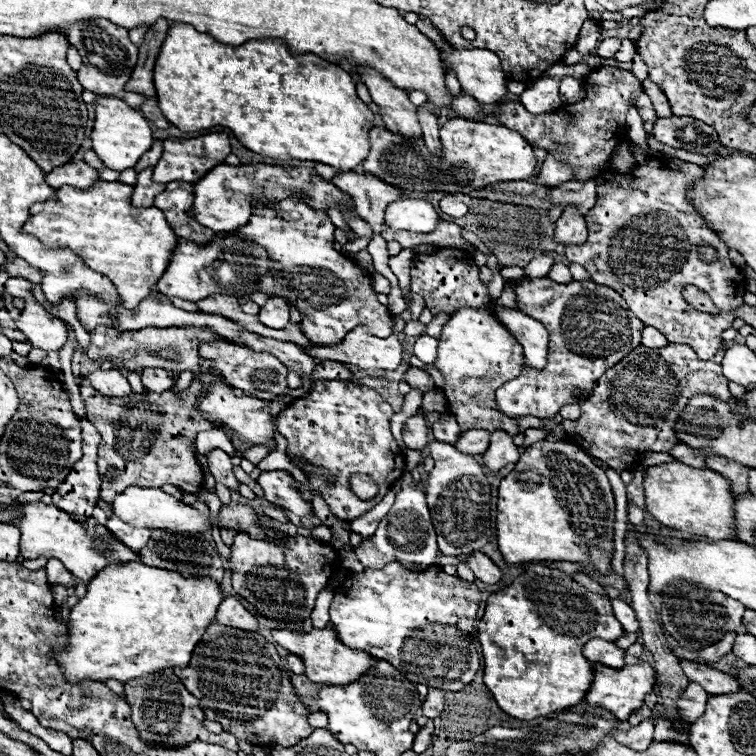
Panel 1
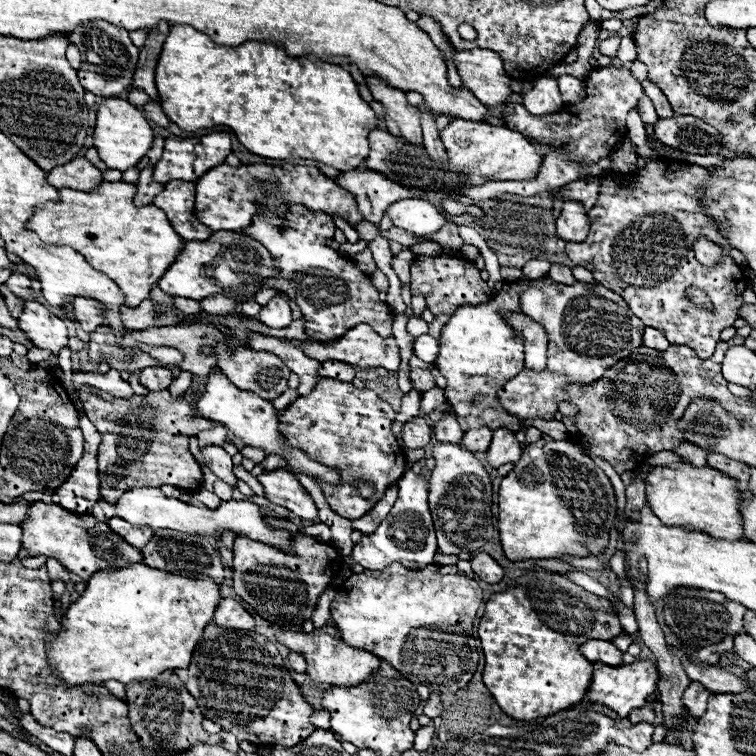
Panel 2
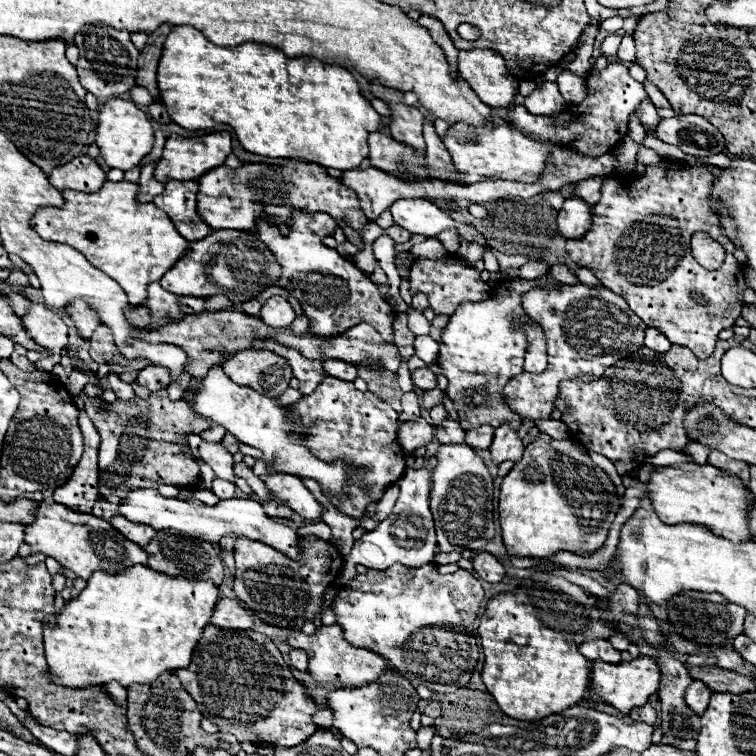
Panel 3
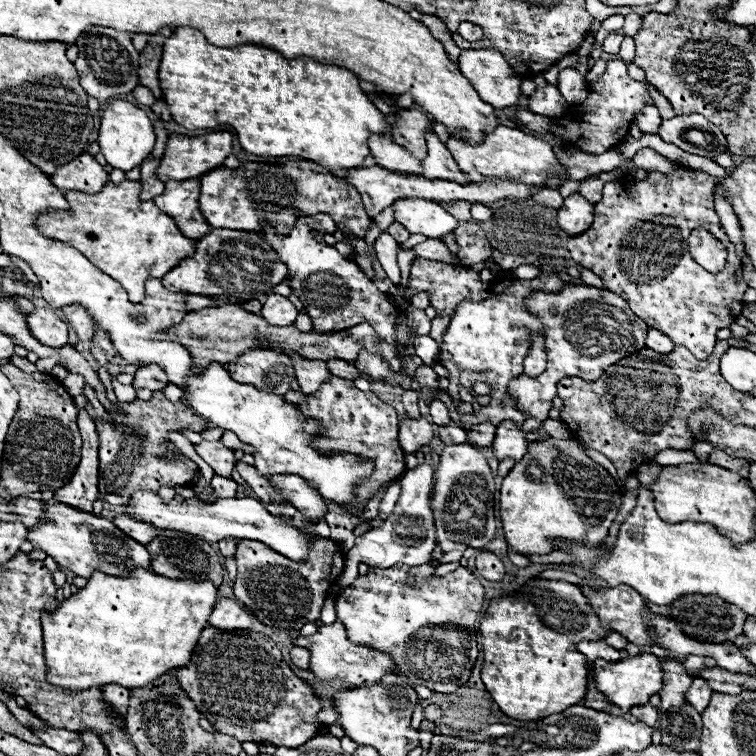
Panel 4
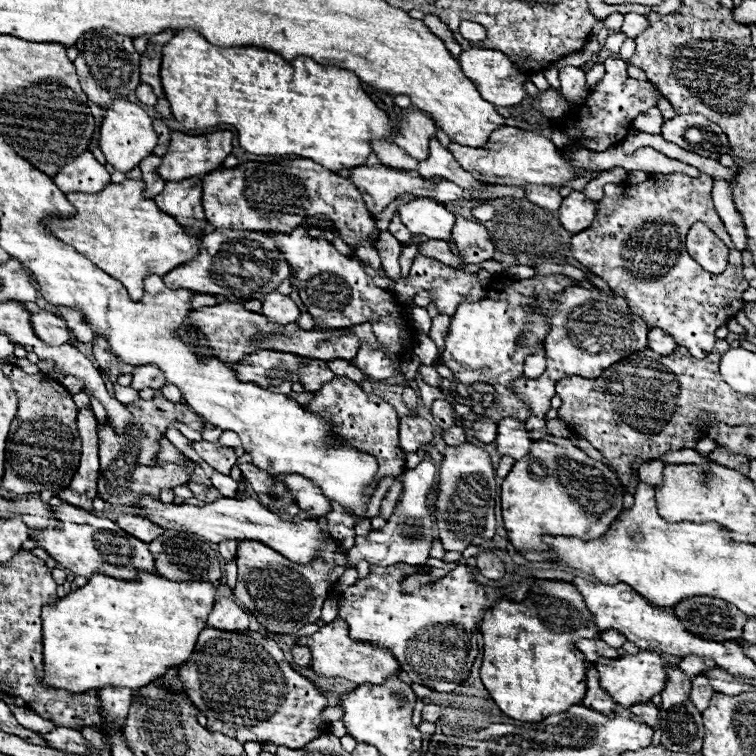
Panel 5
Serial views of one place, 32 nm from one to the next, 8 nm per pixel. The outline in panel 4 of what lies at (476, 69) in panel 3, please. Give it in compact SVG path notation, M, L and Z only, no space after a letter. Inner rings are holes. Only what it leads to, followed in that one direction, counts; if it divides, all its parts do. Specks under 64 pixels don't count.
M462 50L458 58L458 68L462 76L472 82L480 98L494 108L514 106L522 96L522 78L514 74L514 70L496 50Z

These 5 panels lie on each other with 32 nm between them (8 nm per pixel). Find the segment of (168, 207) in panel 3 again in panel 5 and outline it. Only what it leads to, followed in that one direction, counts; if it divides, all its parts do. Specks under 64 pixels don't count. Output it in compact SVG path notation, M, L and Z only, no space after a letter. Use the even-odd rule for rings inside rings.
M188 178L182 182L166 182L164 192L154 198L162 212L174 216L180 226L192 236L204 234L208 222L200 206L202 198L202 178Z

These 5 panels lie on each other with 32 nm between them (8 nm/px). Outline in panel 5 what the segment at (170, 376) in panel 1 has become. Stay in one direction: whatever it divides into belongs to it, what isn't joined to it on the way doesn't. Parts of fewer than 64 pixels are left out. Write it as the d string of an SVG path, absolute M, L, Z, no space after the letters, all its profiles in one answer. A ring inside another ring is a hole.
M146 364L146 366L138 366L132 374L132 388L136 390L144 390L144 388L152 388L152 390L162 390L166 386L166 378L162 374L162 370L154 364Z

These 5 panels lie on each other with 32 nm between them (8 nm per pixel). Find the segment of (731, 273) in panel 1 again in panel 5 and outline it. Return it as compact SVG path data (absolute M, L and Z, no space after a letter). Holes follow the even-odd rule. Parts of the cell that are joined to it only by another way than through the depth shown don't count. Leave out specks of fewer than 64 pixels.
M680 172L650 174L648 180L636 186L628 182L608 184L592 226L570 240L572 256L584 268L606 280L614 294L626 298L630 310L650 328L664 330L678 346L688 348L700 360L712 352L714 332L740 312L744 306L742 292L748 288L742 276L740 252L734 248L712 206L712 186L714 178L708 174L692 178ZM696 222L704 222L730 248L728 268L722 274L710 274L700 268L686 252L686 236ZM668 226L676 230L658 230Z

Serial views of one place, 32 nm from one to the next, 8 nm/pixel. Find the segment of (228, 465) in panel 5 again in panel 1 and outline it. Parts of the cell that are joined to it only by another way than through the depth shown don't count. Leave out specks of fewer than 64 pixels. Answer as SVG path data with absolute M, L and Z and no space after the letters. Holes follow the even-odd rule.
M212 450L208 454L208 472L216 478L216 482L222 482L224 486L228 486L230 490L238 492L240 482L236 480L236 476L232 474L232 464L230 464L230 456L222 450Z

